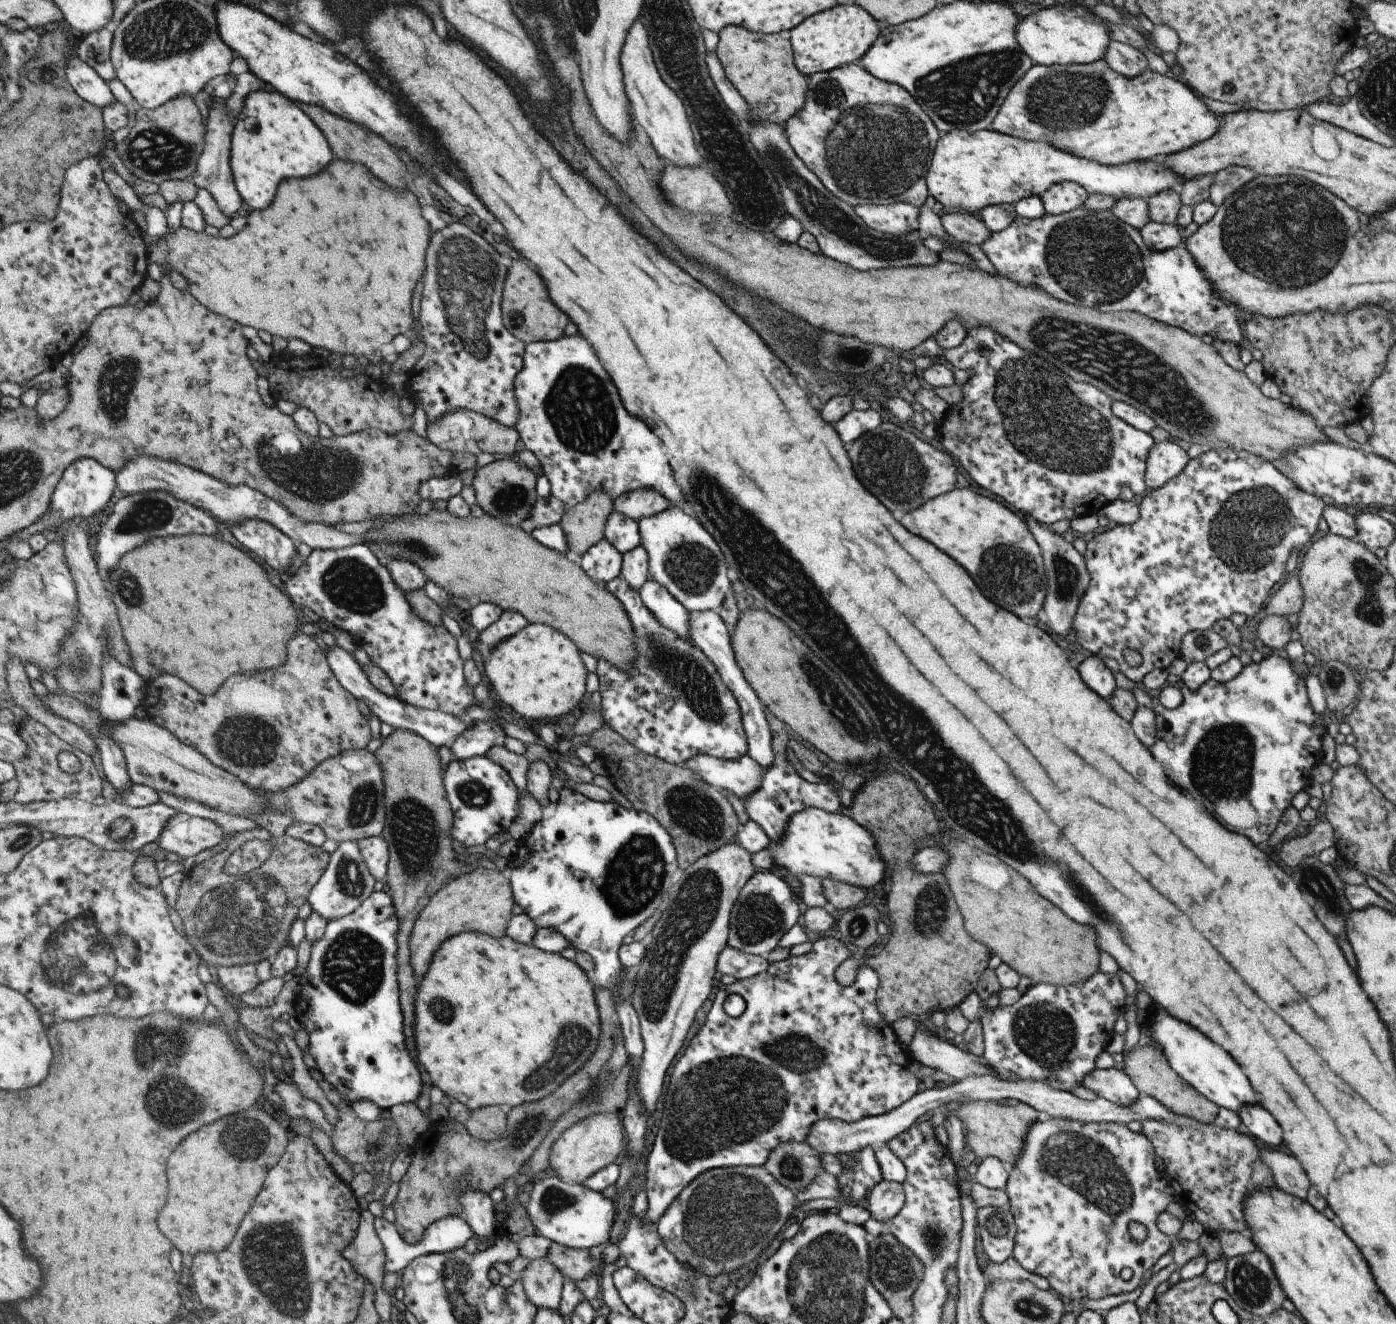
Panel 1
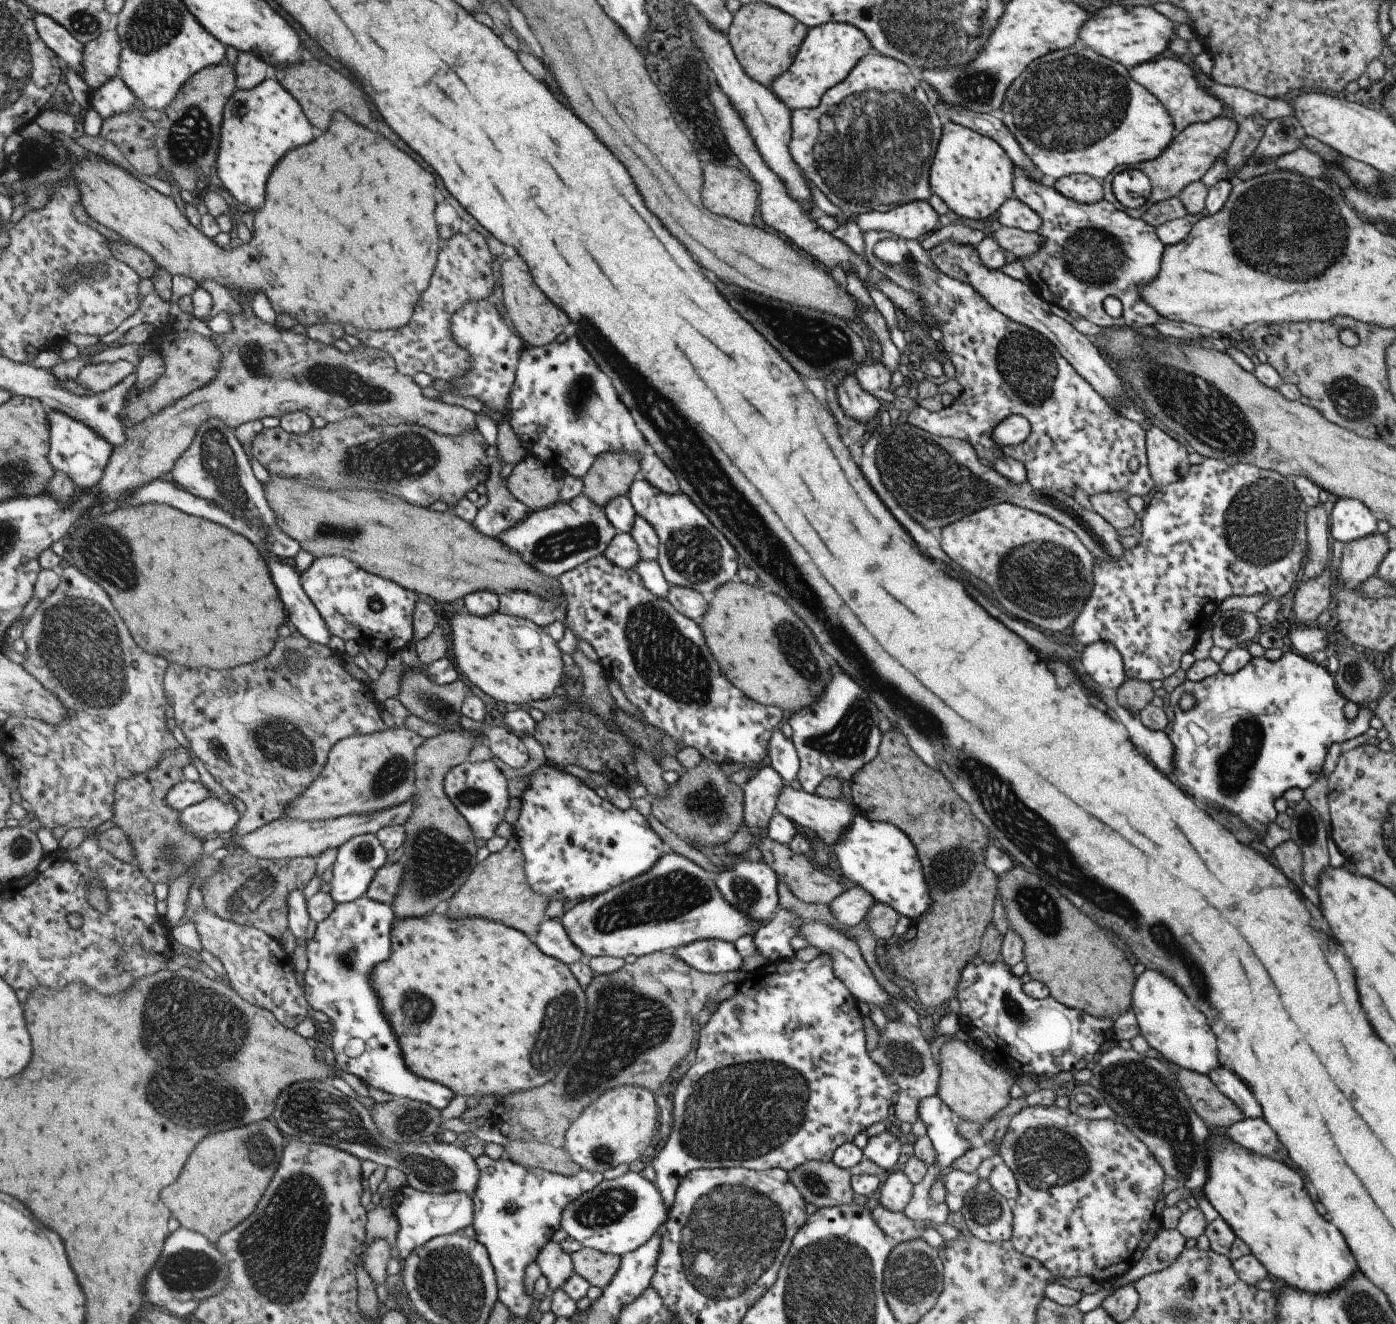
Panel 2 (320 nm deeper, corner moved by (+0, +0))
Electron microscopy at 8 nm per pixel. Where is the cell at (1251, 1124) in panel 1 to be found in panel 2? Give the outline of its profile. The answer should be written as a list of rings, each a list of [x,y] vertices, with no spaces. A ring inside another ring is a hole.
[[[1217,1066],[1207,1074],[1207,1077],[1225,1098],[1229,1098],[1239,1108],[1244,1119],[1255,1119],[1261,1116],[1259,1104],[1253,1100],[1251,1092],[1243,1086],[1243,1082],[1235,1074]]]

